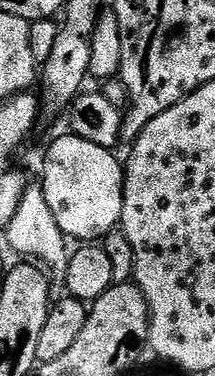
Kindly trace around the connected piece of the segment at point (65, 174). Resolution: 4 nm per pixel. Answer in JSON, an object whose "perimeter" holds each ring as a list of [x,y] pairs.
{"perimeter":[[[70,133],[48,147],[40,182],[55,221],[68,238],[81,243],[99,241],[122,222],[125,169],[113,154],[110,148]]]}

